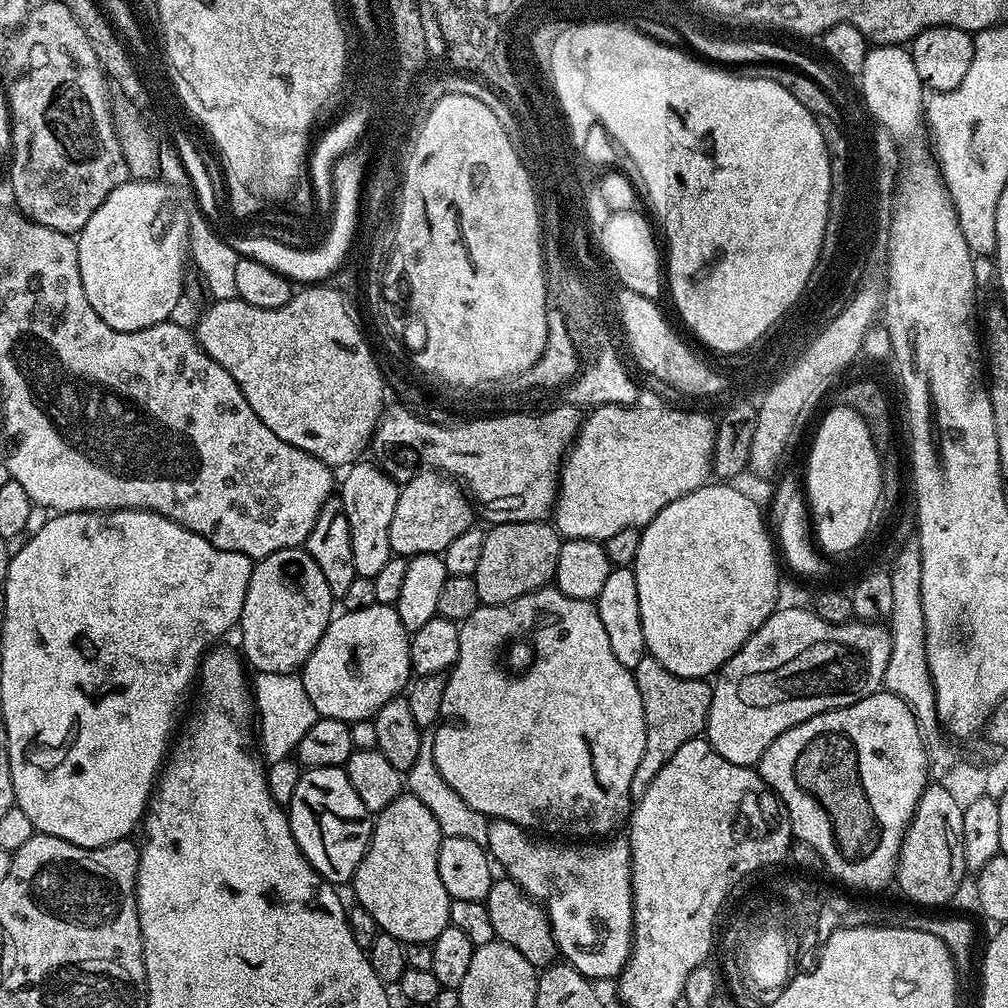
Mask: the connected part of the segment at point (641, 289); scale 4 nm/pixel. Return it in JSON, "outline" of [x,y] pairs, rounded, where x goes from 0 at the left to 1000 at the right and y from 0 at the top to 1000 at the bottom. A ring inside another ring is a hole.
{"outline":[[[611,210],[607,213],[600,213],[598,215],[597,218],[598,221],[602,222],[603,226],[601,226],[599,223],[595,222],[594,226],[593,226],[593,234],[595,235],[595,246],[594,249],[597,251],[598,254],[598,250],[599,249],[599,254],[598,257],[601,259],[602,262],[602,258],[603,257],[603,262],[602,265],[605,267],[606,270],[606,266],[607,265],[607,270],[609,273],[612,274],[613,277],[615,277],[615,281],[614,285],[616,287],[618,286],[624,286],[625,288],[627,288],[628,290],[635,292],[635,293],[639,293],[641,296],[645,297],[645,298],[651,298],[652,295],[654,295],[654,290],[656,289],[657,291],[660,289],[661,286],[661,274],[660,271],[657,269],[657,246],[655,243],[655,246],[653,243],[651,243],[651,238],[649,235],[647,235],[647,226],[645,223],[643,223],[643,218],[641,215],[638,214],[637,211],[635,210]]]}

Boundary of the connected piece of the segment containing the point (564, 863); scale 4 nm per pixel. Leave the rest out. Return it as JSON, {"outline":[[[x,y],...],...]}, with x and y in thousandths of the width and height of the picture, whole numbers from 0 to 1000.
{"outline":[[[491,812],[484,814],[484,836],[482,838],[485,850],[493,858],[500,860],[499,868],[503,872],[509,873],[527,893],[540,900],[540,906],[544,909],[544,914],[550,927],[552,943],[563,955],[570,958],[578,968],[583,969],[588,974],[603,972],[614,969],[615,964],[621,958],[623,947],[627,945],[627,916],[629,915],[629,899],[627,898],[627,847],[622,832],[607,833],[611,831],[599,831],[594,835],[557,835],[552,831],[536,831],[540,833],[528,833],[527,824],[515,821],[510,815],[493,813]]]}

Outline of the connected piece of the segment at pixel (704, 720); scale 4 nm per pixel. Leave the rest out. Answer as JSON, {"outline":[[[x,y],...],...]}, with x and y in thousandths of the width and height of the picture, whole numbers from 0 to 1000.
{"outline":[[[640,649],[637,657],[627,664],[627,672],[631,675],[633,688],[637,688],[637,704],[641,712],[641,744],[637,748],[637,756],[633,756],[633,764],[629,764],[629,776],[625,776],[625,788],[628,795],[637,792],[641,788],[641,780],[649,776],[649,768],[669,752],[669,748],[676,740],[681,740],[681,736],[691,733],[702,721],[702,709],[704,708],[704,696],[706,695],[706,679],[701,674],[677,673],[673,669],[665,669],[657,657],[653,657],[649,652]]]}

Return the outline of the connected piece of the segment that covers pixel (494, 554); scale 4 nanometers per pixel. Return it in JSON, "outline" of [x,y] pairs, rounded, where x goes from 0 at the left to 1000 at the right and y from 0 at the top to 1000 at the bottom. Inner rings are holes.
{"outline":[[[539,516],[487,521],[480,530],[478,550],[474,554],[474,562],[470,572],[474,581],[474,593],[477,600],[501,599],[507,595],[512,595],[523,587],[545,582],[552,574],[552,563],[554,562],[557,539],[556,529],[552,527],[547,519]]]}

